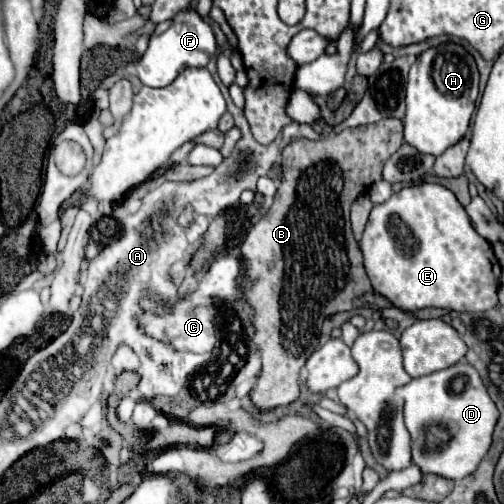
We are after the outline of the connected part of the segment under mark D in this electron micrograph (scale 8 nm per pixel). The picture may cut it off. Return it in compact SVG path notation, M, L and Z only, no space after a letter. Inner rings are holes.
M460 360L444 370L412 378L408 384L396 388L396 394L404 398L404 422L412 438L412 462L422 470L422 474L436 474L450 480L460 480L468 474L474 474L480 460L492 446L492 432L500 418L500 412L488 396L488 390L484 390L484 382L480 382L480 374L476 372L476 368L466 360ZM456 376L466 378L464 392L460 394L450 392L450 382ZM432 424L446 426L452 436L450 442L438 452L424 450L426 428Z

